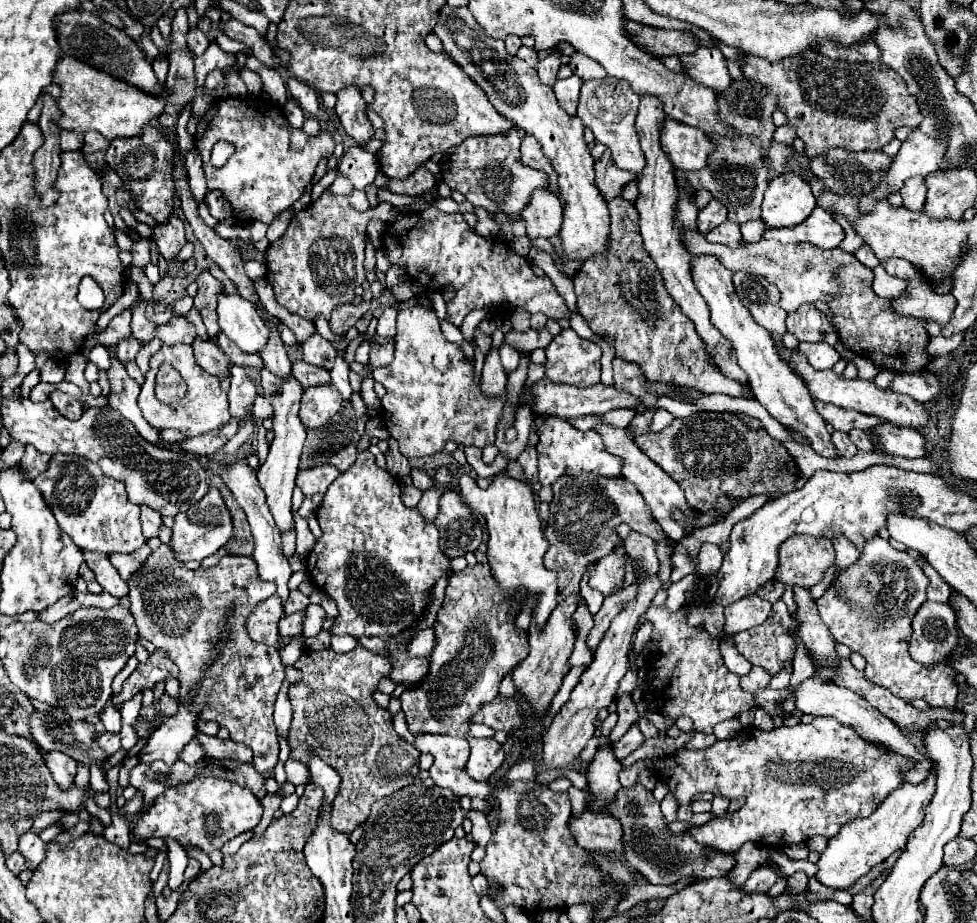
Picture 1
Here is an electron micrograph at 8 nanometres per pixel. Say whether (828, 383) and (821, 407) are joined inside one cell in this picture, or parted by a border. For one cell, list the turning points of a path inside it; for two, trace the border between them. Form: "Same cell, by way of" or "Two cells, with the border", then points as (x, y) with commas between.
Two cells, with the border (813, 399), (836, 404), (836, 406), (855, 410), (862, 414), (877, 416), (883, 420), (883, 423)

